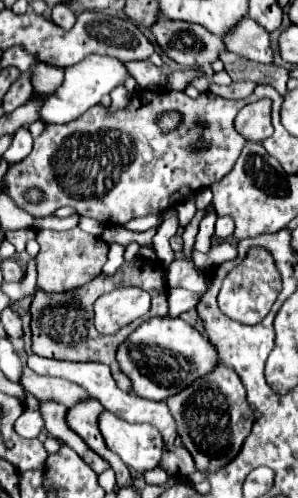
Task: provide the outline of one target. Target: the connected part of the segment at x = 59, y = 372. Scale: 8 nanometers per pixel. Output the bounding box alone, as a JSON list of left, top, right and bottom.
[28,354,176,446]

